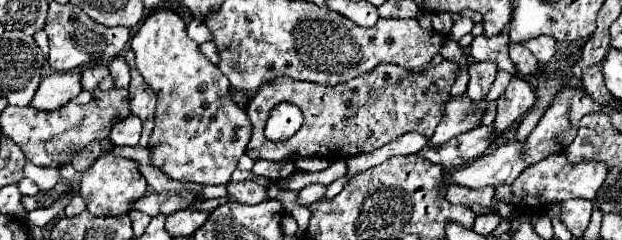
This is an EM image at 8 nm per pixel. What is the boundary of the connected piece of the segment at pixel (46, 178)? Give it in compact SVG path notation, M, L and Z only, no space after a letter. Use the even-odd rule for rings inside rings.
M26 161L24 177L32 179L42 191L48 191L60 181L60 169L58 167L38 167L32 161Z

